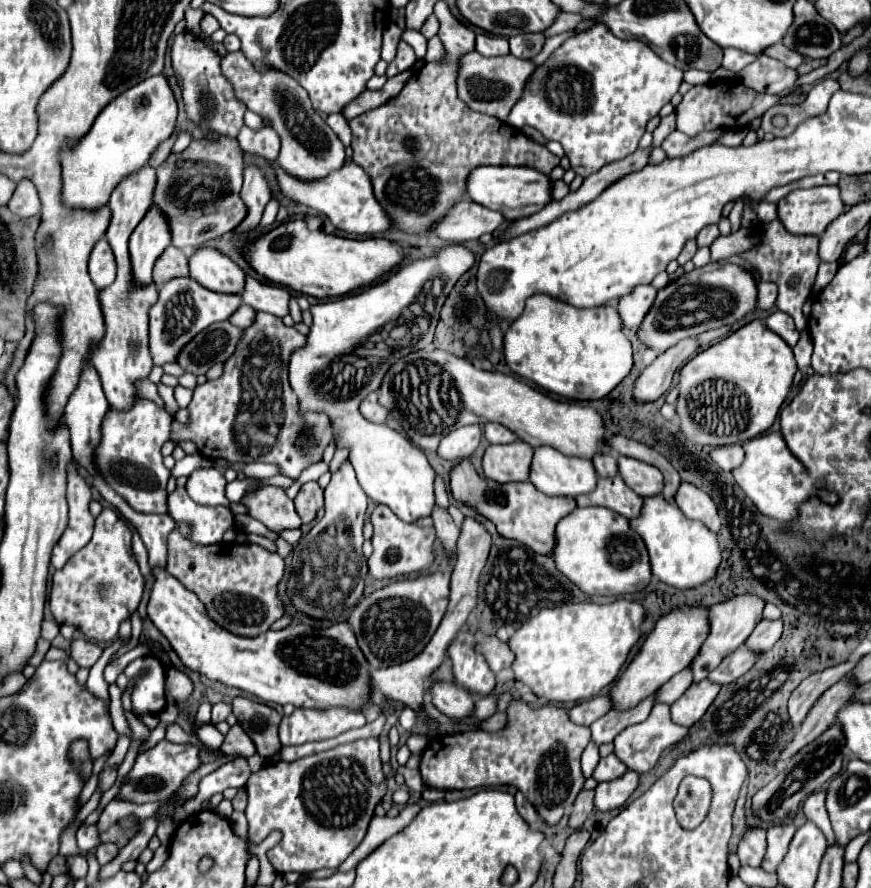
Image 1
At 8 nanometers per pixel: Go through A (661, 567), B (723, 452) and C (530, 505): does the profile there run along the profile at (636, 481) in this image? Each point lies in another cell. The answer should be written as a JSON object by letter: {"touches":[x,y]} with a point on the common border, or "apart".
{"A":{"touches":[653,496]},"B":"apart","C":"apart"}

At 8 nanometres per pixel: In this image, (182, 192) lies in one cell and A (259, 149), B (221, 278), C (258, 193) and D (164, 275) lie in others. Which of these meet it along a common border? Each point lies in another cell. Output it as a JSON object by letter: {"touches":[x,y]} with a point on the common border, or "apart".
{"A":{"touches":[239,146]},"B":{"touches":[198,247]},"C":{"touches":[241,199]},"D":{"touches":[179,248]}}

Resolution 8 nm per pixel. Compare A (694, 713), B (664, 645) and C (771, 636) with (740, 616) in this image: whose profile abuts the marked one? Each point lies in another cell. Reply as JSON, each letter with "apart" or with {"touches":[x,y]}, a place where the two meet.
{"A":{"touches":[701,680]},"B":{"touches":[704,639]},"C":{"touches":[752,631]}}

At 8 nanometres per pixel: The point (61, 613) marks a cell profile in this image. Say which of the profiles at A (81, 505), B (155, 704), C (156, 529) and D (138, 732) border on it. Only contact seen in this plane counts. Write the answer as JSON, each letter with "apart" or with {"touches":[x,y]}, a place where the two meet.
{"A":{"touches":[80,548]},"B":"apart","C":{"touches":[129,523]},"D":"apart"}

